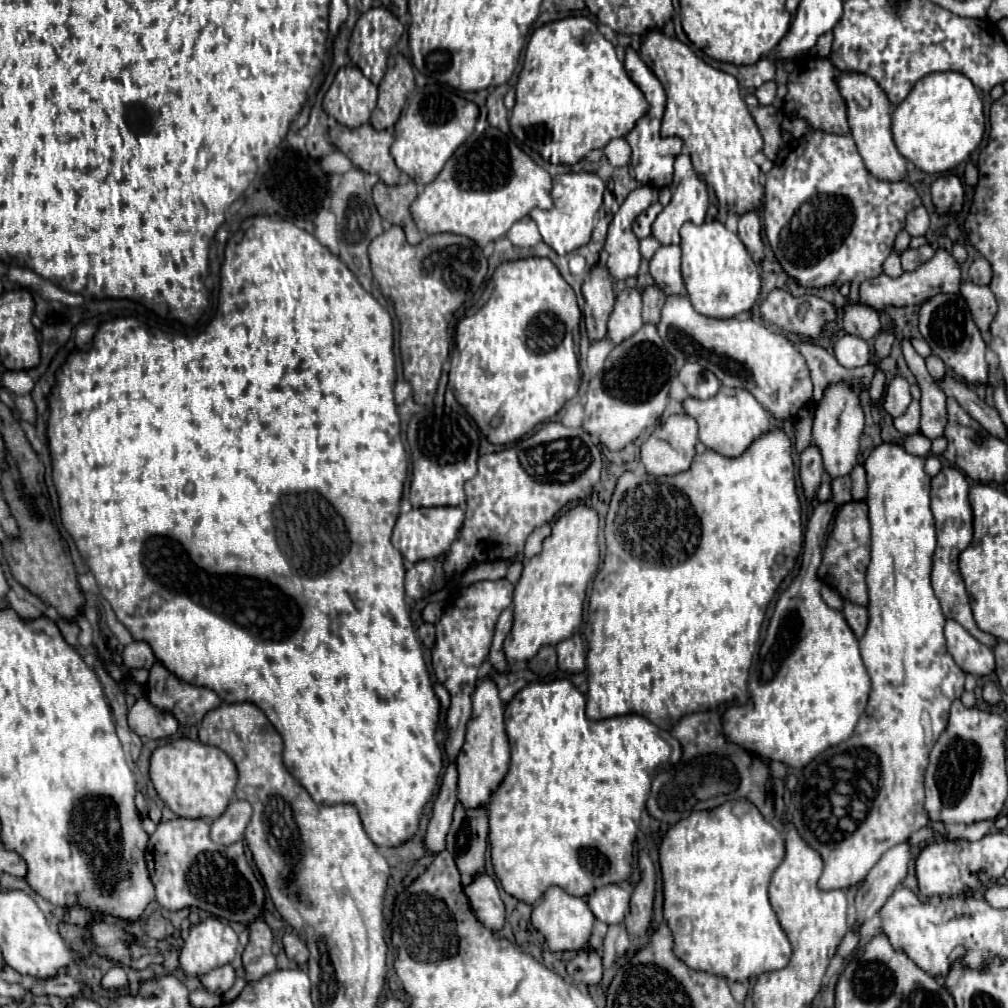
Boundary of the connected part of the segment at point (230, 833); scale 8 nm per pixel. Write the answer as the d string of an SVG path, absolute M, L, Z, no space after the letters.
M231 801L225 813L211 823L211 839L219 845L231 845L235 841L241 841L249 819L251 819L249 803Z

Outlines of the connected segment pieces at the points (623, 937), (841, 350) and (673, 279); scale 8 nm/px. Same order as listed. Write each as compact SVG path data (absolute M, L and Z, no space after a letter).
M623 923L609 925L605 943L603 943L603 965L609 967L617 957L621 957L629 947L629 933Z
M843 335L835 343L835 357L843 367L855 369L855 367L863 367L871 361L871 349L865 339L855 337L855 335Z
M661 245L651 263L649 263L651 275L655 283L667 293L681 293L683 291L683 279L681 279L681 249L679 245Z

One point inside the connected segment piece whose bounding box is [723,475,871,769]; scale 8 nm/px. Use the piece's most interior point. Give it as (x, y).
(808, 689)

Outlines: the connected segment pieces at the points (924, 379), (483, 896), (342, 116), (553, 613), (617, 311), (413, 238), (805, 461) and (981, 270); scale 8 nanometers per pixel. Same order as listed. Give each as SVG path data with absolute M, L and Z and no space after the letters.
M903 341L903 355L911 369L911 373L917 377L919 389L921 389L921 427L919 433L927 439L937 439L943 435L945 423L947 423L947 411L945 411L945 393L935 385L933 377L927 373L925 359L917 355L917 351L911 347L909 341Z
M477 873L473 877L473 881L463 887L463 891L469 899L473 913L477 915L477 919L481 919L481 923L485 923L485 927L489 927L493 931L503 927L505 907L503 907L503 901L499 897L497 885L491 879L491 875Z
M347 65L337 71L335 81L323 99L325 113L351 129L367 123L375 105L377 87L361 75L355 65Z
M575 505L553 521L553 531L543 541L539 555L525 561L519 583L513 593L513 631L505 639L505 655L509 665L531 659L539 647L557 645L561 639L573 635L583 617L583 599L591 577L599 567L599 515L589 505Z
M627 287L617 293L613 313L609 317L607 339L615 347L623 343L627 337L635 335L643 327L641 315L641 291L635 287Z
M379 181L373 187L373 201L375 201L379 215L387 219L389 223L403 227L405 237L411 245L421 241L421 233L415 227L411 213L409 213L409 205L413 203L415 197L417 197L417 187L413 181L405 185L395 185L395 187L389 187Z
M811 443L811 445L801 453L801 467L799 467L799 477L801 477L803 489L805 489L805 495L807 495L809 501L813 499L817 487L821 485L823 473L825 473L825 467L823 467L821 451L819 451L817 445Z
M983 257L975 259L975 261L971 263L971 267L969 267L969 277L971 277L971 281L973 281L975 285L989 285L989 281L991 281L989 261L983 259Z

